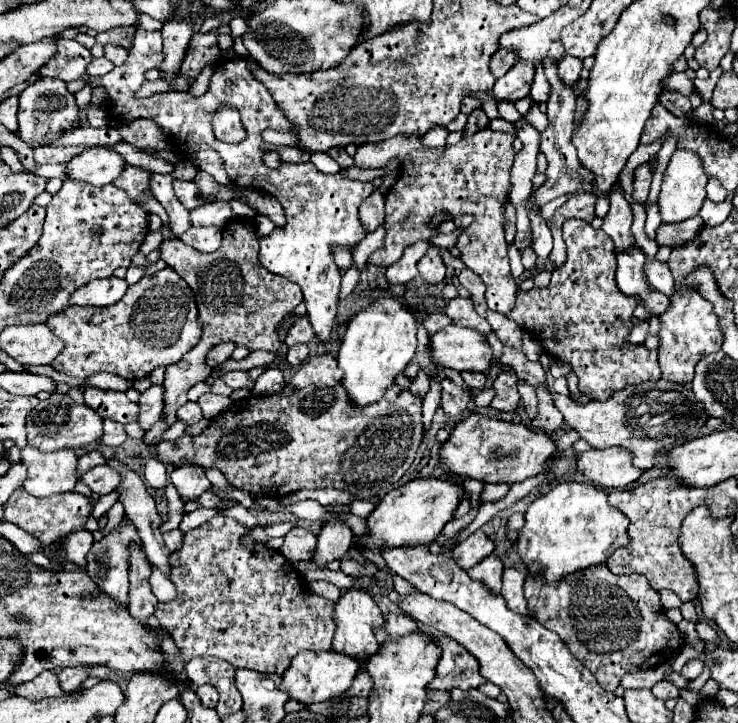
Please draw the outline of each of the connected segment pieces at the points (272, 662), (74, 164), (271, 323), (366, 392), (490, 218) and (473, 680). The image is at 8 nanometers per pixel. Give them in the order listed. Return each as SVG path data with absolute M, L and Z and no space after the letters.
M213 516L203 526L187 532L183 536L183 546L171 554L169 578L177 588L177 598L171 602L161 602L155 610L155 618L163 628L171 630L171 636L179 646L177 656L165 654L169 674L181 674L185 660L193 656L217 656L235 668L281 676L297 652L331 650L331 640L335 634L335 602L313 594L301 574L295 574L293 564L287 562L277 550L271 550L261 542L245 544L243 536L247 532L249 528L233 518Z
M95 146L85 150L81 156L73 158L71 162L67 162L67 178L95 186L105 186L113 182L123 168L125 160L117 152L105 146L99 148Z
M247 220L229 222L223 228L223 244L213 254L201 252L187 252L187 246L179 240L163 240L161 260L175 268L181 278L189 284L195 292L197 308L199 308L199 322L203 324L201 342L189 350L177 364L167 366L165 370L165 412L163 420L169 428L177 422L177 408L187 402L187 392L197 382L205 382L209 378L209 366L205 364L205 354L211 346L219 342L233 342L235 346L245 346L249 350L269 350L279 352L281 340L277 336L277 324L303 300L303 292L297 284L289 282L283 276L275 276L267 272L257 254L259 254L259 240L255 236L255 226Z
M379 298L375 302L369 302L349 320L337 362L345 372L343 386L355 406L361 408L377 402L385 394L385 390L395 384L395 376L401 374L401 370L407 366L417 350L415 336L417 318L411 306L397 298Z
M485 128L471 138L463 138L457 146L435 150L425 148L419 136L395 136L385 142L363 144L361 148L357 148L355 164L385 166L393 158L401 158L403 178L399 178L395 186L391 186L391 190L387 192L385 242L377 252L371 254L369 264L387 268L403 256L403 250L407 246L419 240L427 242L431 234L437 234L437 228L429 228L429 220L439 212L445 212L451 218L461 214L473 214L473 224L461 234L457 242L457 248L461 250L461 260L467 268L481 276L483 284L487 286L485 300L491 310L501 314L513 310L519 286L509 270L503 228L505 204L511 192L511 166L515 158L513 136Z
M447 636L437 638L437 642L443 648L443 656L437 664L437 674L431 690L471 690L479 688L485 682L479 674L479 662L473 656L469 656L469 652L461 648L461 644Z

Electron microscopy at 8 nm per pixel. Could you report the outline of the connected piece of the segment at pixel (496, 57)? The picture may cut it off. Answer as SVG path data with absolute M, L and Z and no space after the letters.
M507 48L497 50L493 54L493 58L491 58L491 72L493 72L493 76L501 78L517 60L519 60L519 56L513 50L507 50Z

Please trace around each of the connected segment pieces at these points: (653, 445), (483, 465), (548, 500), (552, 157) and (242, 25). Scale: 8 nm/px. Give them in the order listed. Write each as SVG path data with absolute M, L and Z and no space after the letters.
M655 380L649 384L629 386L621 392L615 392L615 396L609 398L607 402L591 400L587 406L573 402L569 396L555 394L555 406L563 414L565 424L569 428L577 430L581 434L581 438L587 440L593 448L605 450L605 448L613 448L613 446L623 446L623 448L633 452L635 464L643 470L655 468L657 456L667 452L669 448L675 448L677 444L685 444L693 438L697 438L701 434L701 428L705 426L705 422L709 418L705 412L705 406L693 396L693 390L689 388L689 384L677 384L677 382L669 382L669 380Z
M471 414L459 422L441 448L441 466L461 478L477 478L489 484L515 484L547 470L549 460L557 454L555 442L545 432L533 432L523 424L503 422L481 414Z
M563 482L529 506L525 528L517 538L517 554L521 554L529 572L541 572L549 584L559 584L567 574L603 564L617 548L625 546L629 542L627 526L629 518L617 508L611 508L603 488Z
M543 60L545 66L545 74L551 82L551 98L547 102L547 116L549 116L549 126L547 130L541 134L541 152L545 154L549 168L547 168L547 182L529 196L527 200L527 208L543 206L547 202L551 202L553 198L561 196L561 194L573 194L573 192L589 192L589 172L585 172L585 168L581 168L581 162L577 160L577 152L573 148L571 142L571 134L573 134L573 114L575 114L575 92L571 88L565 88L565 84L561 84L561 80L557 78L557 64L551 60Z
M241 16L231 18L231 38L241 38L247 32L247 22Z

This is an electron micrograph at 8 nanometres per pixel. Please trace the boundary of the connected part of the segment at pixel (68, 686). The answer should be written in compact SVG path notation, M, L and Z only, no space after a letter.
M91 666L63 668L61 674L57 676L57 678L59 678L59 684L61 684L61 690L63 690L65 694L69 694L69 692L75 692L77 688L81 688L81 682L87 678L89 668L91 668Z

